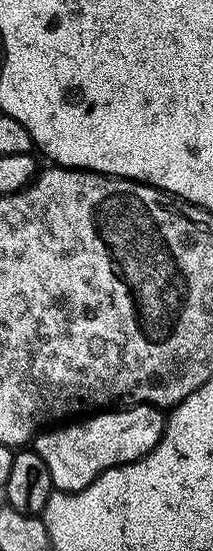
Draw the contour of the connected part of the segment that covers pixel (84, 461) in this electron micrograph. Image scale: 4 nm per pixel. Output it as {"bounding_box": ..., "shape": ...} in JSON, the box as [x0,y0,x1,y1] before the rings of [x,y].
{"bounding_box":[33,404,164,492],"shape":[[[151,404],[119,406],[40,431],[33,441],[33,449],[48,466],[55,490],[80,492],[89,487],[102,472],[149,455],[159,445],[164,427],[164,413]]]}

